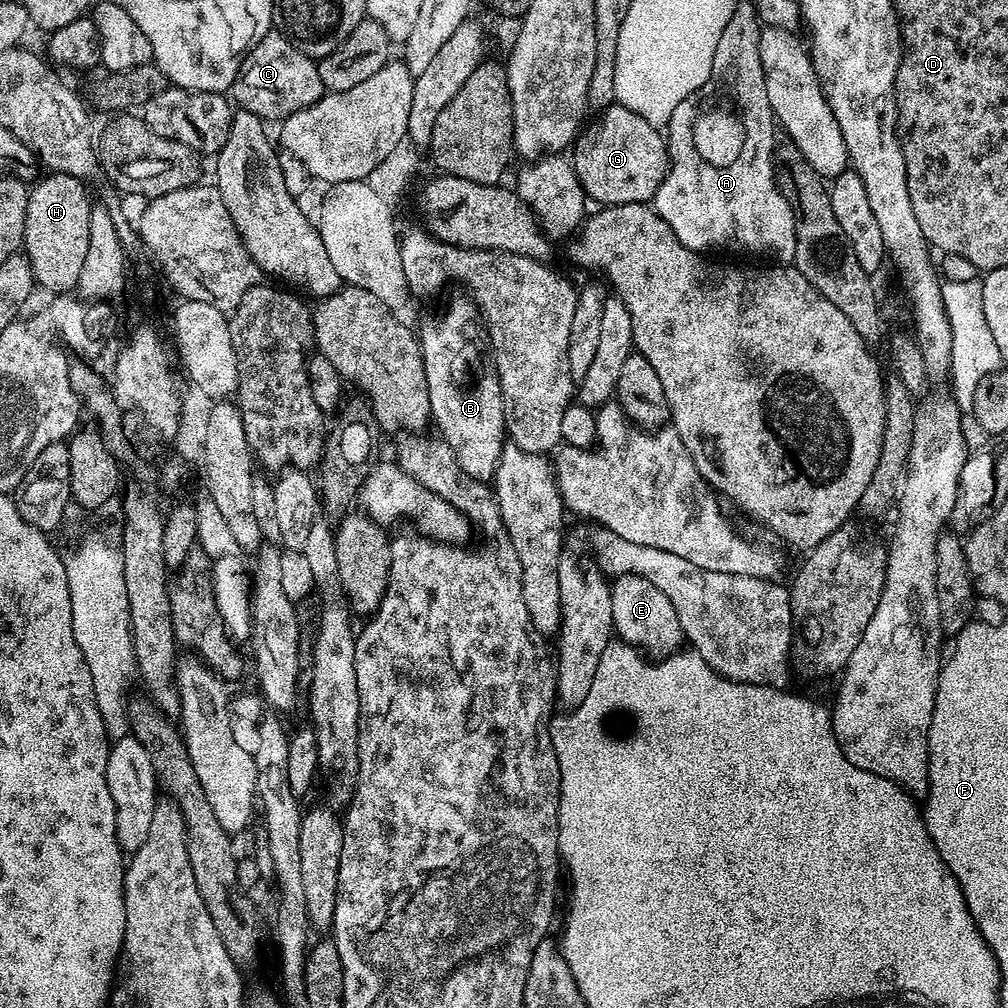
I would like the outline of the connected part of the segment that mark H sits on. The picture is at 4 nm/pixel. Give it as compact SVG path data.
M49 171L47 175L28 188L22 252L30 262L33 281L39 287L41 284L51 294L68 294L76 288L82 262L86 262L93 201L88 200L85 181L61 172Z

